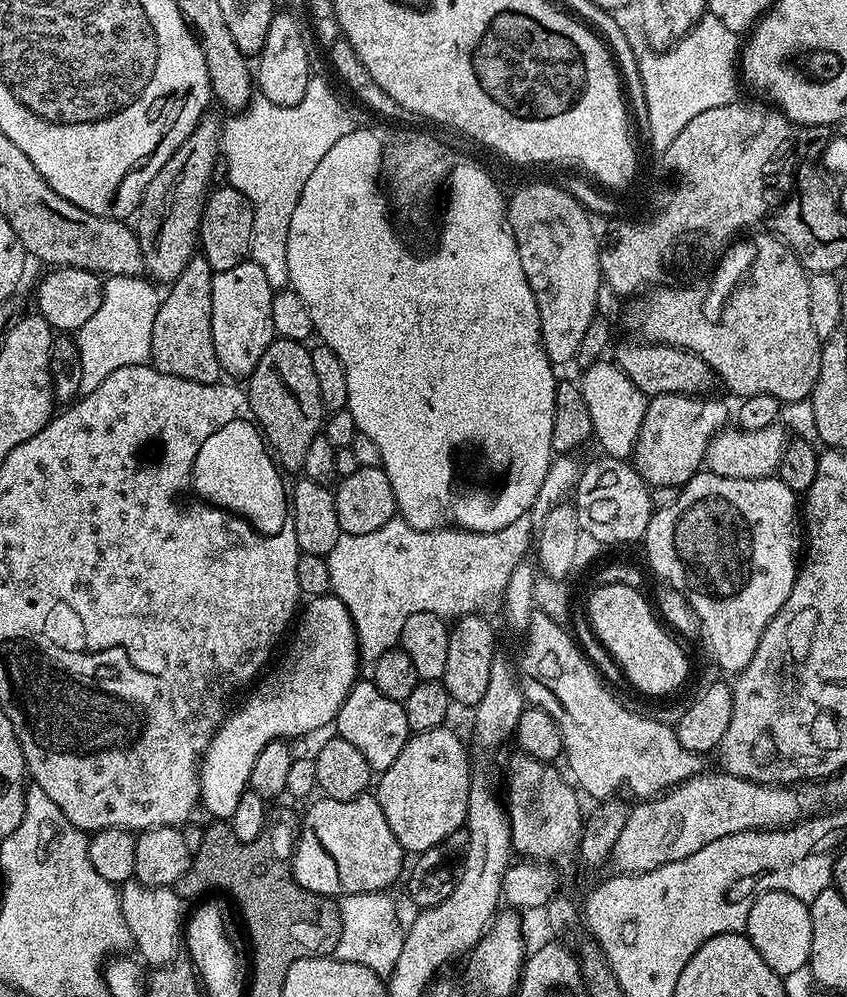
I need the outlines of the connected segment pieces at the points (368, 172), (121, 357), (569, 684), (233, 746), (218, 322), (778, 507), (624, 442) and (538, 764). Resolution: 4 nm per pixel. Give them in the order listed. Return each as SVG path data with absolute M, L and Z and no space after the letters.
M353 127L352 132L346 134L346 138L341 138L322 157L322 162L318 162L314 174L310 174L310 179L306 181L306 186L302 186L302 198L298 198L298 206L294 206L294 215L290 218L290 230L286 238L286 266L288 267L288 282L291 291L298 293L302 302L306 302L306 306L310 310L315 335L320 336L319 339L326 346L330 346L330 350L334 350L334 354L338 354L338 362L342 362L342 370L346 370L347 410L350 414L354 414L356 431L370 434L371 440L378 442L378 451L381 452L384 463L384 473L386 478L390 478L390 486L394 486L399 519L410 522L410 526L414 526L418 530L434 530L435 528L455 526L466 532L493 532L494 530L502 530L502 526L510 526L510 522L515 522L516 519L529 515L532 511L534 498L538 498L538 490L542 490L546 470L554 459L550 434L554 430L554 394L558 377L552 373L554 365L548 359L540 337L538 306L528 285L526 270L522 270L522 258L518 254L516 239L508 221L506 196L500 193L495 178L482 165L467 160L462 153L455 152L452 148L443 148L438 141L431 140L430 137L423 136L420 132L391 132L388 128Z
M109 276L104 280L102 306L75 333L78 354L82 357L81 393L93 392L122 366L148 364L152 358L154 318L162 296L151 279L140 276Z
M542 610L533 611L526 629L528 645L520 656L518 675L525 701L531 707L546 710L546 714L554 718L562 733L562 756L565 761L568 759L567 771L570 776L572 771L571 779L578 785L579 791L589 792L590 795L596 796L597 801L602 801L615 797L619 793L616 791L628 784L629 794L636 796L637 801L650 800L673 788L675 784L686 782L691 776L700 775L701 753L686 750L686 746L678 742L673 725L651 720L646 714L640 713L639 716L638 713L624 708L623 702L604 685L604 680L596 673L595 666L584 657L583 650L568 637L566 629L564 624L554 622Z
M331 594L311 597L303 605L291 636L292 649L289 650L288 657L247 693L248 701L225 719L220 729L212 735L208 749L200 757L200 804L217 821L224 822L232 817L234 809L238 807L238 798L249 791L250 770L254 770L254 758L262 754L262 749L275 740L284 740L288 736L308 736L327 724L329 727L335 721L342 702L346 702L346 694L350 694L356 684L356 671L362 668L360 643L356 641L354 622L339 598Z
M251 258L212 278L212 329L214 350L225 373L247 378L258 366L258 358L272 345L272 298L274 290L266 282L266 270Z
M701 470L695 476L689 478L687 484L679 489L677 500L669 502L665 508L657 507L653 511L648 529L642 541L644 552L648 555L648 564L661 576L663 583L667 587L678 590L694 606L694 610L700 619L702 629L702 640L708 643L708 648L712 651L712 656L716 659L716 664L724 672L738 674L746 666L750 666L750 658L754 658L754 650L758 650L758 642L766 630L766 626L776 617L778 610L790 598L790 590L796 581L798 571L798 557L802 552L802 512L798 507L798 496L786 486L775 475L757 480L747 480L746 478L722 478L718 474Z
M601 358L597 364L583 369L584 377L578 380L582 398L590 410L590 422L595 443L600 443L599 451L605 456L628 460L638 442L638 430L642 430L642 418L646 418L649 397L645 396L630 378L611 359Z
M516 754L509 762L506 811L512 827L512 851L517 857L532 862L552 862L555 856L575 853L579 849L586 816L583 811L580 813L581 797L577 789L561 772L551 763L523 754Z

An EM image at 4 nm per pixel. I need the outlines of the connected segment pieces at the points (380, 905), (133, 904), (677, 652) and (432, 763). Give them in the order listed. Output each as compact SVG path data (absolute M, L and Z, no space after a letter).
M363 892L339 899L342 935L333 952L335 959L357 962L385 978L393 972L402 954L405 929L403 923L400 924L396 904L388 895L386 892Z
M133 878L120 888L120 901L122 918L126 918L126 926L130 926L135 951L140 951L139 959L145 965L152 964L153 969L171 963L179 953L176 951L182 948L182 933L186 923L185 897L175 887L151 888Z
M600 584L588 596L588 620L592 623L592 632L600 639L600 644L616 659L624 676L640 692L652 696L648 698L664 698L667 692L680 688L688 676L688 656L680 649L681 641L662 623L657 610L644 597L645 593L638 588L625 584Z
M445 726L409 735L402 754L398 754L394 763L379 773L375 781L376 800L405 853L419 854L451 841L451 836L460 832L468 819L474 769L468 765L468 752L459 734L450 728Z

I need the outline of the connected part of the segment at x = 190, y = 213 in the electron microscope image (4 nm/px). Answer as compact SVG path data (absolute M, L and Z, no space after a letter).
M212 114L205 115L143 192L134 231L142 250L144 272L157 285L171 285L178 274L186 270L190 258L197 255L201 214L214 180L214 162L220 156L221 132L219 119L216 120Z

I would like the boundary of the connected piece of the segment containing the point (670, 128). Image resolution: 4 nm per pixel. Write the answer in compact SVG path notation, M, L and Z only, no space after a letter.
M707 14L701 16L698 23L690 29L680 41L671 48L648 50L639 57L642 90L646 94L648 122L646 131L656 136L657 149L663 150L678 138L678 134L698 114L714 110L714 106L726 106L737 99L736 80L738 84L738 57L742 52L742 40L737 33L726 30L718 18Z

